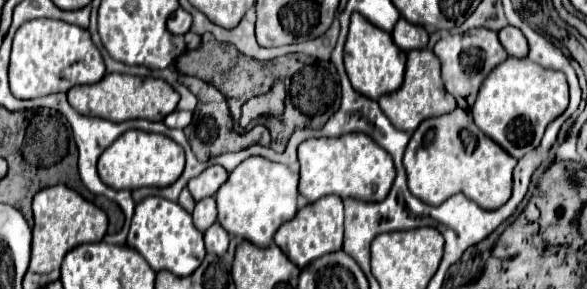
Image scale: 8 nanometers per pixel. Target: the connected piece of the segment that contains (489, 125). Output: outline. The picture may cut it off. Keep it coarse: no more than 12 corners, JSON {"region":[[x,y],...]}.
{"region":[[508,57],[484,79],[474,123],[512,157],[568,107],[562,71]]}

